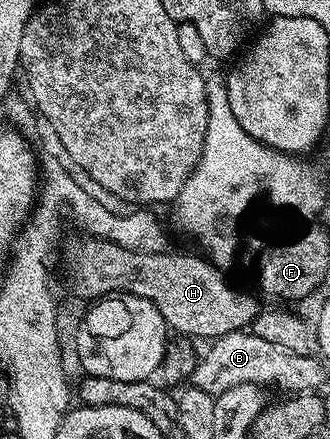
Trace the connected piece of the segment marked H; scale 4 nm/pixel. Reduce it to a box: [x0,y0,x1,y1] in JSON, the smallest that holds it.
[60,234,260,340]

